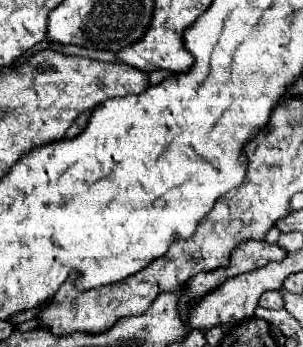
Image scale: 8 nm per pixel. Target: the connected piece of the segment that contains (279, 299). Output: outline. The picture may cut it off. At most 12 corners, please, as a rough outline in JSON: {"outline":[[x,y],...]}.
{"outline":[[265,292],[261,296],[263,308],[281,308],[281,292]]}

